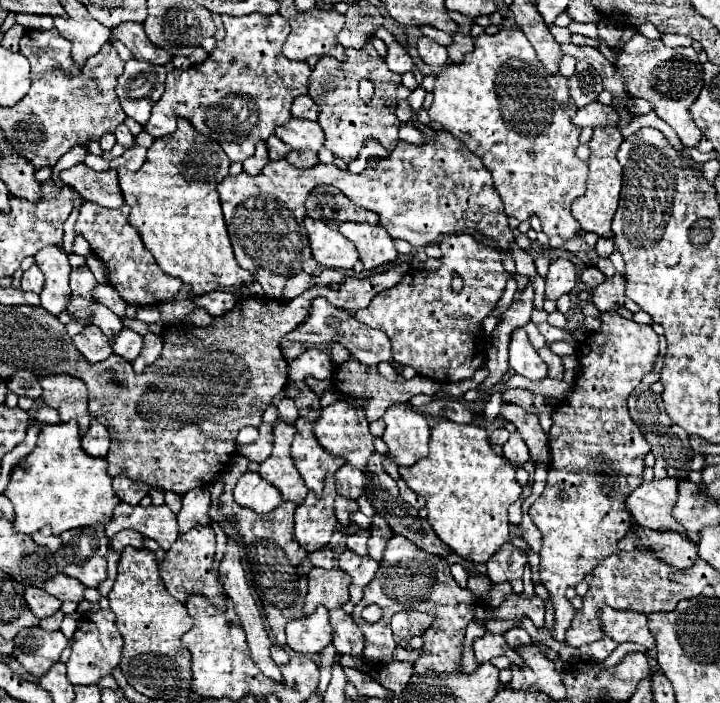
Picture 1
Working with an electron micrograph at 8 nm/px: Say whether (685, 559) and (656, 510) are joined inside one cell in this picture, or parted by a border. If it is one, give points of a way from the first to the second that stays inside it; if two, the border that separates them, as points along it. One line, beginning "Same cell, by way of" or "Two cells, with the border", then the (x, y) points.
Two cells, with the border (633, 524), (656, 532), (679, 532), (683, 537), (687, 537)

